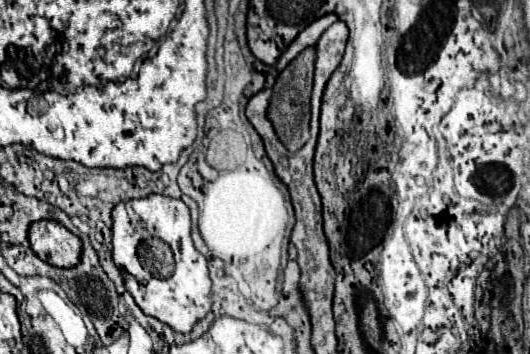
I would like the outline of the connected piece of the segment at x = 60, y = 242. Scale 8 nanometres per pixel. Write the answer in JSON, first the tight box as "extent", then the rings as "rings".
{"extent":[30,220,82,268],"rings":[[[54,220],[32,224],[30,244],[44,262],[58,268],[72,268],[82,256],[82,240]]]}

